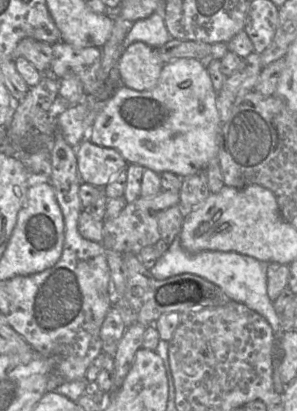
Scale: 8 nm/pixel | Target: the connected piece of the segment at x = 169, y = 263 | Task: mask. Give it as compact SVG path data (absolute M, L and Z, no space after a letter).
M179 235L150 269L150 273L157 280L164 280L183 273L200 276L219 286L232 301L242 303L262 315L270 324L274 333L271 322L280 322L280 315L276 313L273 302L267 294L267 269L269 264L269 262L260 261L237 252L205 250L190 253L182 247Z

